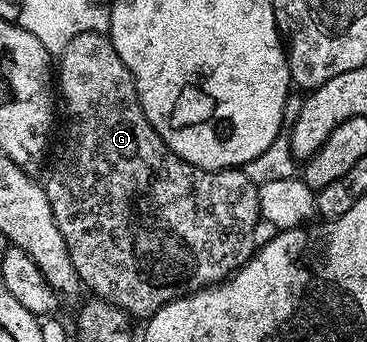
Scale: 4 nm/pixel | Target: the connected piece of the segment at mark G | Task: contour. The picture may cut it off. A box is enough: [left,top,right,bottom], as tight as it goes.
[45,32,261,320]

